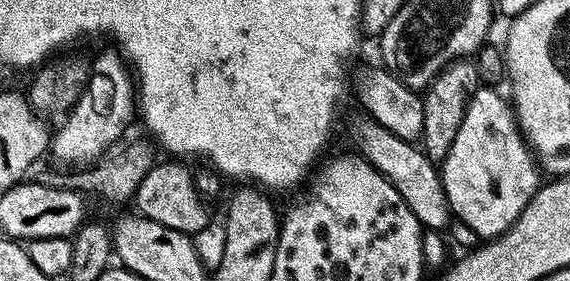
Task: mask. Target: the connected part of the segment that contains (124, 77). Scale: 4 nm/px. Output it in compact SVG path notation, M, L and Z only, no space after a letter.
M111 49L92 64L88 90L51 140L51 154L68 167L90 167L103 160L118 145L138 111L136 83L125 58Z

